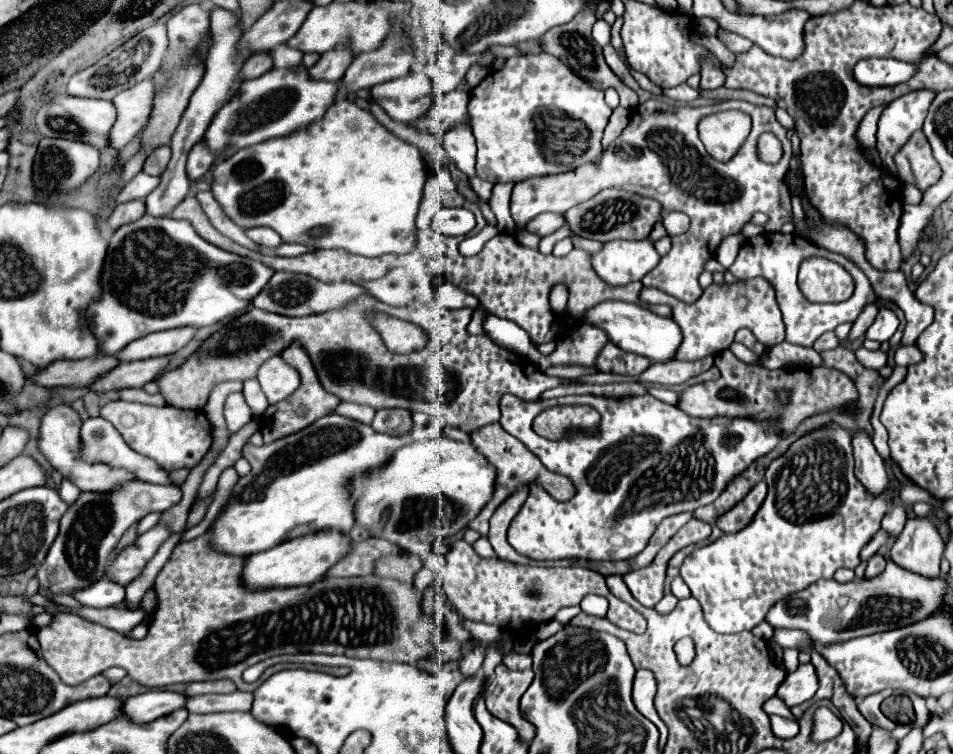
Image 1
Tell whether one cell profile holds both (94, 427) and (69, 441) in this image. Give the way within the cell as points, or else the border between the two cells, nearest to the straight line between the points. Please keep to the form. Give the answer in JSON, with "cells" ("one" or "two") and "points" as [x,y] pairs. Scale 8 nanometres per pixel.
{"cells":"two","points":[[82,422],[80,429],[82,440],[80,455],[83,457],[83,460],[90,463],[104,462],[114,467],[126,468],[128,471]]}

